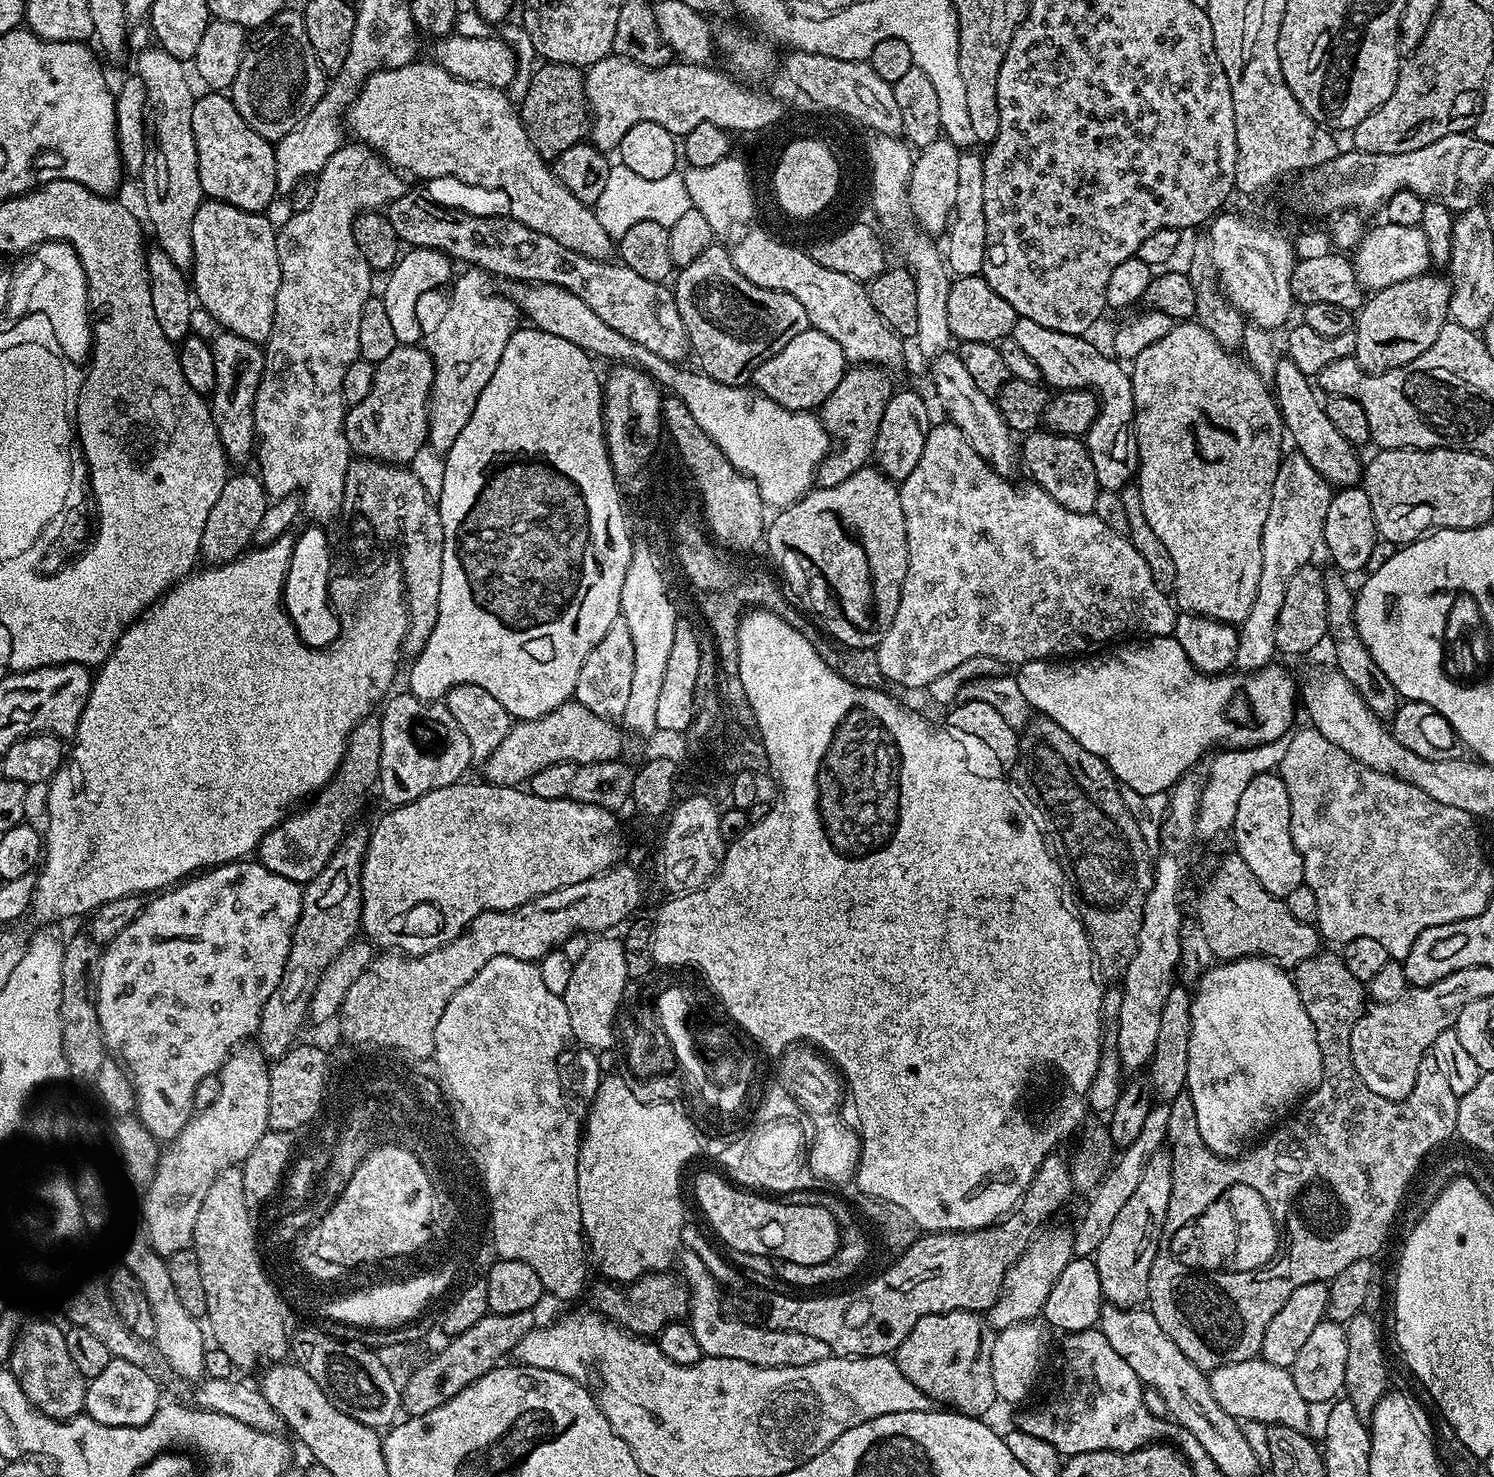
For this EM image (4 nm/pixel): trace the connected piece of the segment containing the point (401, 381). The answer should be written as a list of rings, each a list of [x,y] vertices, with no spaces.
[[[401,344],[382,362],[376,365],[374,386],[370,386],[370,394],[362,398],[362,402],[351,405],[344,414],[344,436],[348,439],[348,447],[357,457],[370,460],[383,460],[386,464],[411,465],[414,454],[426,447],[428,442],[428,395],[432,389],[434,378],[434,362],[432,353],[427,347],[420,348],[416,344]]]

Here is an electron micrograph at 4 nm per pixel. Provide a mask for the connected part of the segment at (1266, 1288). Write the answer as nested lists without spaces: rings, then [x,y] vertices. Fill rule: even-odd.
[[[1321,950],[1316,955],[1311,956],[1306,962],[1296,965],[1294,969],[1294,979],[1296,989],[1298,990],[1298,998],[1302,998],[1302,1006],[1306,1006],[1306,1014],[1310,1014],[1310,1022],[1314,1022],[1314,1030],[1318,1038],[1318,1050],[1322,1054],[1322,1078],[1320,1085],[1317,1086],[1315,1092],[1309,1092],[1304,1097],[1302,1103],[1277,1127],[1275,1130],[1269,1131],[1255,1146],[1249,1147],[1247,1151],[1235,1158],[1225,1158],[1214,1154],[1206,1146],[1206,1142],[1202,1142],[1202,1134],[1198,1134],[1198,1118],[1194,1118],[1194,1102],[1187,1096],[1181,1094],[1175,1096],[1170,1101],[1170,1126],[1168,1127],[1168,1139],[1166,1141],[1166,1150],[1172,1156],[1172,1189],[1170,1190],[1170,1206],[1166,1210],[1166,1222],[1164,1229],[1160,1235],[1160,1247],[1158,1248],[1158,1256],[1154,1258],[1154,1266],[1150,1266],[1150,1282],[1148,1283],[1148,1298],[1146,1301],[1147,1311],[1154,1314],[1154,1318],[1158,1318],[1158,1326],[1162,1326],[1162,1330],[1166,1330],[1166,1334],[1170,1334],[1170,1338],[1174,1338],[1174,1346],[1178,1346],[1178,1350],[1182,1350],[1182,1354],[1186,1354],[1186,1358],[1190,1358],[1190,1362],[1194,1362],[1194,1366],[1211,1370],[1218,1366],[1226,1366],[1230,1362],[1246,1362],[1247,1360],[1255,1360],[1260,1355],[1260,1347],[1262,1346],[1262,1334],[1266,1334],[1266,1326],[1270,1326],[1270,1318],[1274,1318],[1274,1314],[1278,1314],[1278,1310],[1282,1310],[1282,1306],[1286,1306],[1286,1298],[1290,1298],[1290,1294],[1294,1294],[1294,1290],[1298,1290],[1298,1286],[1306,1286],[1306,1282],[1318,1282],[1319,1280],[1330,1282],[1338,1274],[1342,1274],[1342,1270],[1346,1270],[1346,1266],[1350,1266],[1350,1262],[1358,1262],[1375,1257],[1375,1252],[1383,1246],[1388,1240],[1388,1231],[1391,1230],[1392,1224],[1397,1223],[1398,1213],[1403,1205],[1406,1193],[1409,1191],[1410,1185],[1413,1183],[1414,1177],[1421,1171],[1420,1163],[1435,1150],[1439,1144],[1444,1144],[1448,1139],[1455,1137],[1456,1133],[1456,1106],[1458,1097],[1450,1090],[1450,1082],[1446,1078],[1446,1074],[1442,1074],[1442,1070],[1438,1070],[1438,1062],[1434,1062],[1432,1055],[1427,1055],[1424,1058],[1423,1065],[1418,1070],[1418,1078],[1414,1090],[1404,1100],[1387,1100],[1378,1094],[1374,1094],[1374,1090],[1370,1090],[1370,1086],[1366,1086],[1366,1082],[1362,1082],[1362,1078],[1356,1073],[1356,1067],[1352,1061],[1354,1055],[1352,1050],[1352,1032],[1356,1029],[1356,1024],[1360,1021],[1360,1015],[1366,1010],[1366,984],[1365,981],[1354,978],[1354,974],[1350,974],[1350,970],[1346,970],[1343,959],[1339,955],[1336,956],[1327,950]],[[1284,1234],[1288,1238],[1289,1257],[1284,1257]]]

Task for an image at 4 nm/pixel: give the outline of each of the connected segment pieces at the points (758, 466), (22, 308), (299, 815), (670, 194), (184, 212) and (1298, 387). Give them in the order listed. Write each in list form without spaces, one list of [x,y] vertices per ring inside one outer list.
[[[504,280],[501,285],[501,295],[514,301],[525,317],[530,316],[529,323],[533,327],[565,338],[595,357],[602,356],[616,360],[612,362],[641,366],[657,385],[665,389],[668,387],[668,390],[680,396],[682,402],[686,402],[690,414],[694,414],[698,426],[710,434],[712,441],[723,450],[726,458],[730,458],[736,469],[758,486],[765,505],[772,507],[773,504],[776,510],[788,508],[812,491],[816,471],[830,452],[830,433],[815,411],[791,412],[789,408],[784,408],[768,396],[761,396],[751,387],[726,386],[699,370],[683,372],[680,364],[666,362],[666,358],[658,358],[658,354],[648,352],[644,346],[632,343],[612,330],[582,298],[560,284]]]
[[[48,240],[45,244],[38,244],[27,253],[24,265],[16,272],[12,280],[12,304],[17,313],[24,314],[29,310],[46,314],[50,318],[50,326],[54,326],[54,334],[58,338],[58,346],[69,362],[76,360],[87,361],[92,350],[92,322],[88,307],[88,283],[86,274],[82,270],[82,262],[78,254],[64,240]]]
[[[375,715],[365,716],[356,723],[356,729],[348,735],[348,749],[344,751],[344,761],[340,763],[339,775],[331,784],[321,788],[311,797],[310,802],[297,807],[285,816],[283,822],[274,830],[264,835],[258,849],[260,864],[266,866],[266,870],[274,870],[274,874],[282,874],[282,878],[290,878],[301,886],[314,879],[326,866],[345,833],[349,831],[348,820],[354,819],[356,811],[363,806],[364,795],[371,788],[373,791],[374,785],[379,781],[381,758],[380,721]]]
[[[618,162],[612,165],[610,177],[606,180],[605,189],[602,190],[594,211],[602,228],[614,240],[618,240],[637,222],[658,222],[659,225],[669,228],[690,208],[692,199],[689,190],[686,189],[683,173],[675,171],[665,178],[648,179],[635,174],[629,167]]]
[[[151,47],[137,54],[134,68],[135,75],[146,86],[150,137],[144,169],[138,173],[138,180],[144,183],[144,208],[156,235],[155,247],[164,252],[178,270],[188,274],[194,262],[194,214],[198,214],[198,206],[205,199],[198,178],[198,150],[194,146],[194,91],[182,61],[166,54],[164,48]]]
[[[1277,359],[1274,370],[1274,395],[1276,405],[1280,407],[1280,417],[1284,420],[1287,439],[1296,443],[1295,451],[1300,452],[1302,458],[1306,458],[1306,462],[1310,462],[1310,466],[1314,466],[1314,470],[1318,470],[1318,474],[1322,474],[1322,478],[1329,484],[1359,485],[1362,480],[1362,460],[1356,457],[1357,449],[1346,438],[1342,438],[1338,426],[1330,422],[1327,407],[1322,400],[1320,404],[1321,397],[1313,381],[1302,375],[1292,360]]]

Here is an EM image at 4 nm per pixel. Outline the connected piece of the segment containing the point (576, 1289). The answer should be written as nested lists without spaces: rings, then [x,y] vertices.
[[[495,956],[490,962],[486,962],[486,966],[482,970],[478,970],[478,974],[474,974],[474,978],[470,978],[470,982],[466,982],[466,986],[462,986],[462,990],[458,990],[458,994],[454,994],[454,998],[450,998],[450,1002],[446,1006],[446,1010],[442,1012],[440,1029],[437,1032],[437,1044],[439,1049],[434,1053],[434,1068],[440,1071],[438,1081],[443,1089],[443,1094],[451,1103],[456,1103],[457,1112],[454,1112],[455,1131],[458,1133],[462,1144],[472,1144],[472,1148],[476,1148],[476,1159],[480,1160],[479,1164],[484,1164],[484,1176],[488,1176],[488,1188],[492,1188],[492,1204],[496,1204],[496,1236],[497,1243],[501,1251],[505,1254],[505,1260],[517,1260],[518,1262],[526,1262],[526,1266],[530,1266],[534,1270],[534,1274],[538,1274],[538,1278],[542,1280],[542,1286],[545,1293],[549,1297],[557,1296],[560,1300],[572,1300],[584,1288],[584,1279],[588,1276],[588,1264],[586,1259],[586,1241],[584,1238],[584,1227],[582,1226],[582,1210],[578,1206],[578,1162],[576,1155],[580,1153],[580,1141],[582,1139],[582,1120],[572,1113],[572,1108],[568,1105],[568,1100],[564,1097],[564,1084],[560,1081],[560,1068],[556,1063],[560,1060],[560,1051],[564,1048],[564,1043],[570,1040],[572,1036],[572,1027],[570,1026],[570,1014],[566,1014],[566,1002],[563,996],[554,994],[546,985],[542,983],[542,974],[539,967],[533,961],[519,960],[513,956]]]

